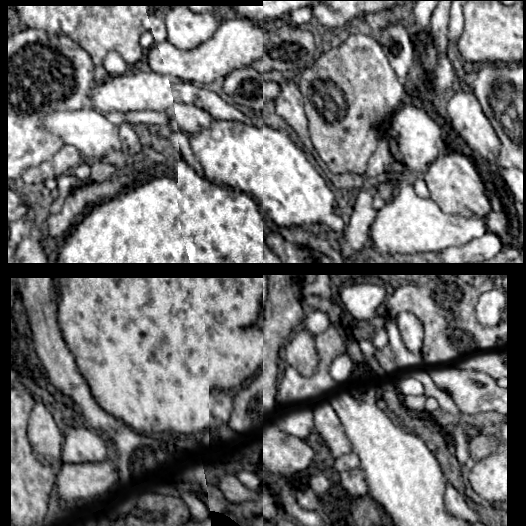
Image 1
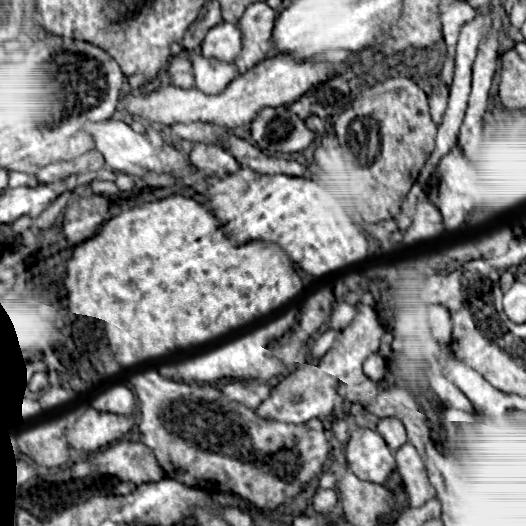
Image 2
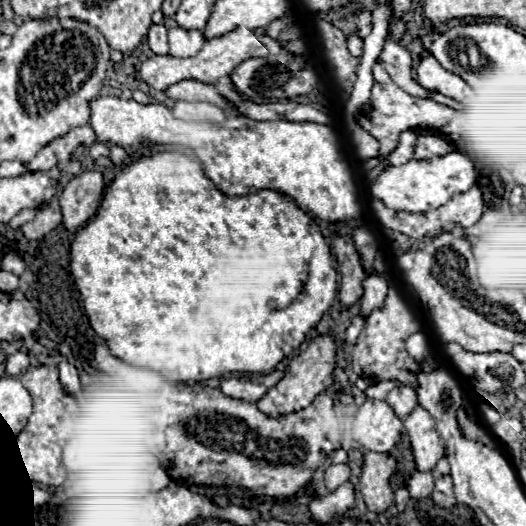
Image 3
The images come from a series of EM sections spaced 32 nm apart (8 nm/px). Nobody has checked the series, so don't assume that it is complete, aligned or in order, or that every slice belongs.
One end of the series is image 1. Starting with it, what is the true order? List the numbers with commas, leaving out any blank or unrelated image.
1, 2, 3

